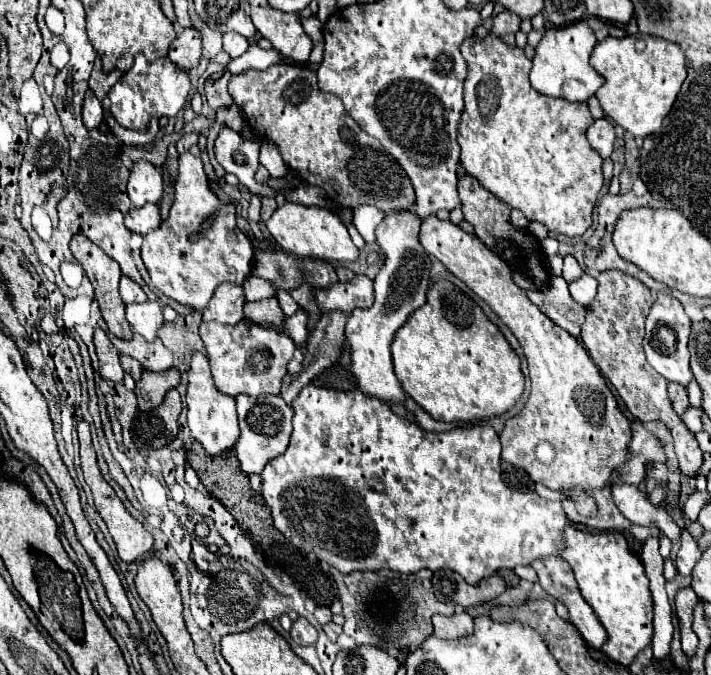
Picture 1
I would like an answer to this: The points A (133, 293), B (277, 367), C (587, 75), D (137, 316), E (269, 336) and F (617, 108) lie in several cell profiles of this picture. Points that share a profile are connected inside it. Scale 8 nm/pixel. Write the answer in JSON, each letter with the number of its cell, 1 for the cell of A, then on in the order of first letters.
{"A":1,"B":2,"C":3,"D":4,"E":2,"F":5}

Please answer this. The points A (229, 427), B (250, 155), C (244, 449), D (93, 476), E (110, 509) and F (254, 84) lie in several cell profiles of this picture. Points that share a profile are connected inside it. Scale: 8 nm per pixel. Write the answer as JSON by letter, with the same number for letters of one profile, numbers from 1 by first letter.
{"A":1,"B":2,"C":3,"D":4,"E":4,"F":5}

